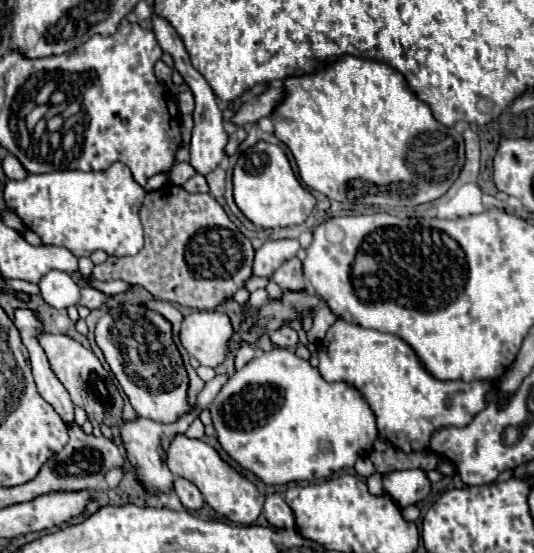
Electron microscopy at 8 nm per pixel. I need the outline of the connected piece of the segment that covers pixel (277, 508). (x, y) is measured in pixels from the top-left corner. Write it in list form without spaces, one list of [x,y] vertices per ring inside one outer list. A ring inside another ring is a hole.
[[[268,495],[264,501],[264,515],[272,527],[278,529],[292,529],[294,527],[294,513],[282,499],[282,495]]]

